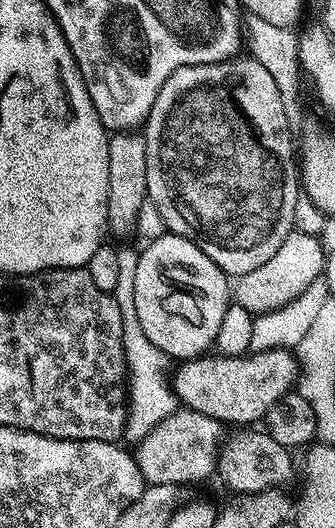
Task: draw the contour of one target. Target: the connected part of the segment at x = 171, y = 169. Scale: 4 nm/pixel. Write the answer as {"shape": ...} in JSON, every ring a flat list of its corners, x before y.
{"shape":[[236,54,231,58,224,60,218,60,213,64,187,64,181,68,175,68,170,74,170,78,166,78,166,82,162,86,162,90,158,90,158,98,154,98,154,106,150,110,148,119,144,121,142,125,142,135,146,142,146,186,148,187,148,199,152,200,155,206,158,208,162,218,165,220,165,226,167,231,173,236,181,236,186,238,190,242,194,242,204,251,208,257,216,263,222,271,229,277,235,278,246,274,250,270,254,270,257,266,262,266,262,262,268,261,274,254,274,250,278,250,278,246,282,246,282,242,288,237,289,232,293,231,294,225,292,224,296,220,296,203,299,202,300,196,302,200,302,176,298,171,298,160,296,164,296,152,292,149,292,138,294,138,294,132,288,128,285,107,282,106,281,95,278,92,277,83,274,82,273,75,266,70,262,63,255,60,251,54]]}

